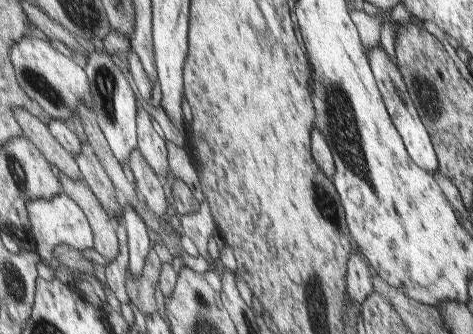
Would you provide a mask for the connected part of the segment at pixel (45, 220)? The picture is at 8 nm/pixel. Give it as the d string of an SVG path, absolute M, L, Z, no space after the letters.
M59 194L50 199L31 199L27 200L27 212L31 224L31 236L34 240L36 249L40 258L46 261L52 261L53 250L61 244L69 244L71 248L79 250L95 249L93 245L94 236L90 226L87 213L81 210L81 207L69 198L67 194Z

